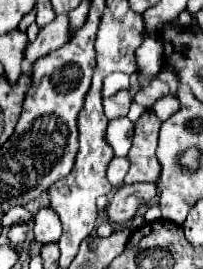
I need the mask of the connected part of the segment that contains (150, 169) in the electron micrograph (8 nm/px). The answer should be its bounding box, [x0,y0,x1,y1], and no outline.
[125,111,161,183]

